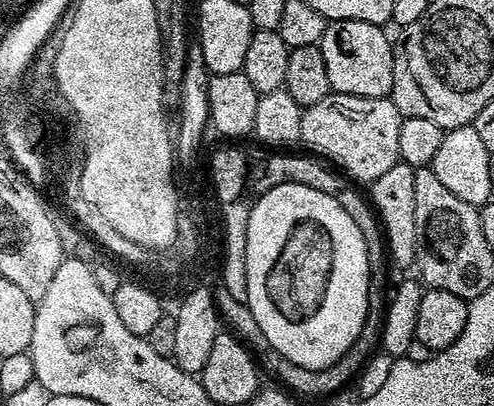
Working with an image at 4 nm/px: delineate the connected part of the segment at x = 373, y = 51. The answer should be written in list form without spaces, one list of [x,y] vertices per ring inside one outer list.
[[[333,20],[318,45],[326,58],[326,72],[330,74],[330,89],[351,96],[366,98],[387,97],[394,82],[394,44],[388,41],[385,29],[379,24],[361,20]]]

